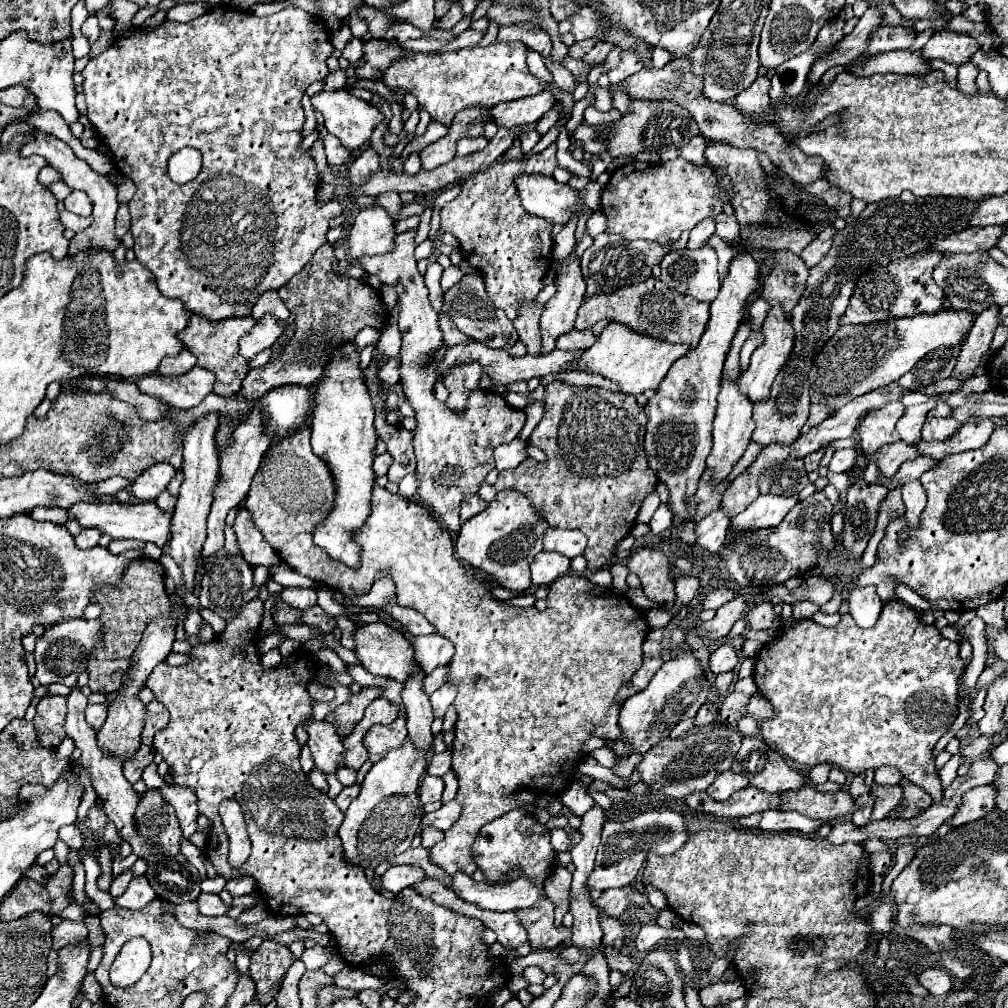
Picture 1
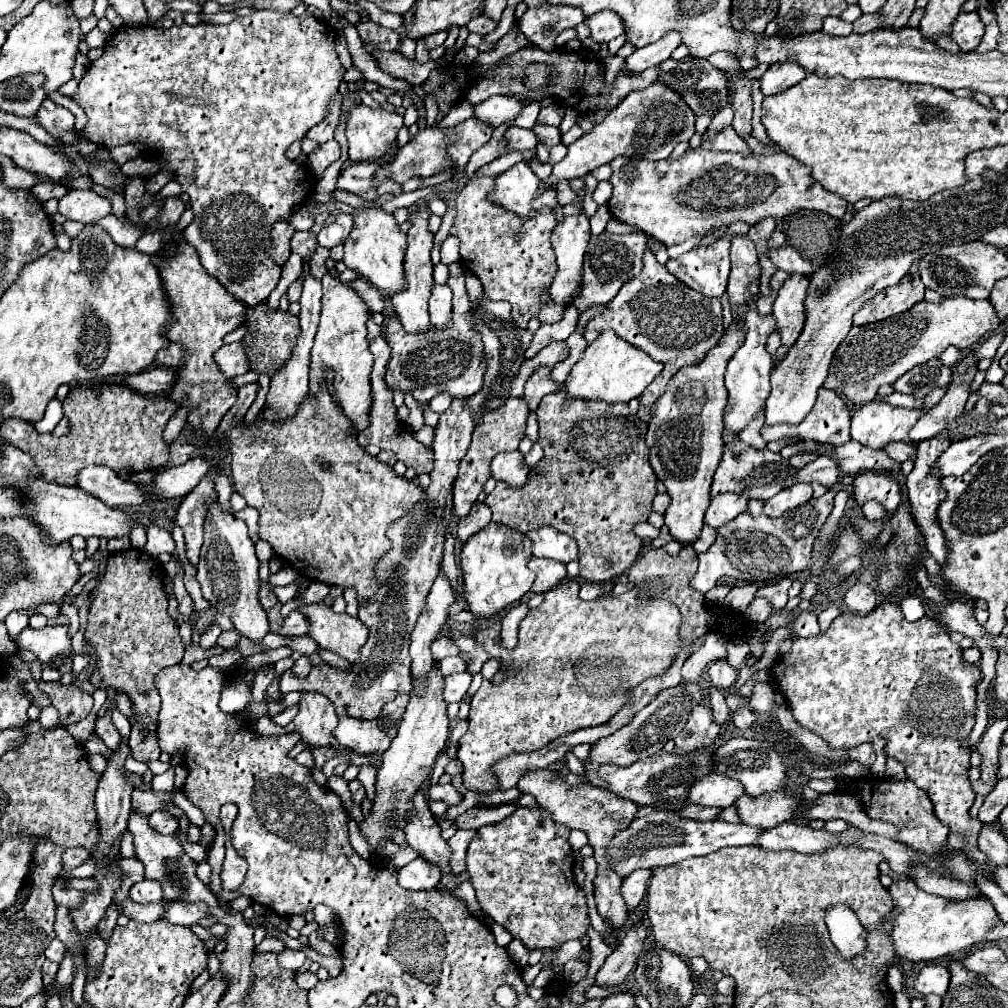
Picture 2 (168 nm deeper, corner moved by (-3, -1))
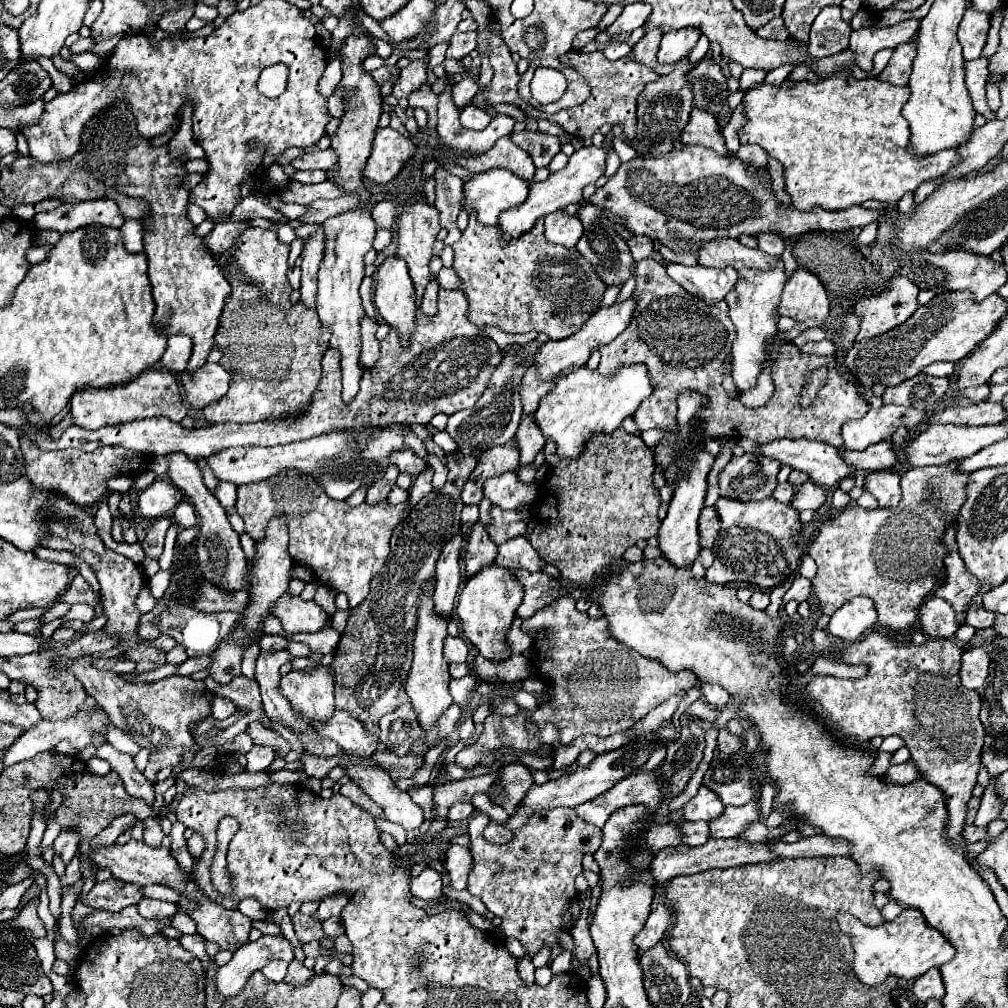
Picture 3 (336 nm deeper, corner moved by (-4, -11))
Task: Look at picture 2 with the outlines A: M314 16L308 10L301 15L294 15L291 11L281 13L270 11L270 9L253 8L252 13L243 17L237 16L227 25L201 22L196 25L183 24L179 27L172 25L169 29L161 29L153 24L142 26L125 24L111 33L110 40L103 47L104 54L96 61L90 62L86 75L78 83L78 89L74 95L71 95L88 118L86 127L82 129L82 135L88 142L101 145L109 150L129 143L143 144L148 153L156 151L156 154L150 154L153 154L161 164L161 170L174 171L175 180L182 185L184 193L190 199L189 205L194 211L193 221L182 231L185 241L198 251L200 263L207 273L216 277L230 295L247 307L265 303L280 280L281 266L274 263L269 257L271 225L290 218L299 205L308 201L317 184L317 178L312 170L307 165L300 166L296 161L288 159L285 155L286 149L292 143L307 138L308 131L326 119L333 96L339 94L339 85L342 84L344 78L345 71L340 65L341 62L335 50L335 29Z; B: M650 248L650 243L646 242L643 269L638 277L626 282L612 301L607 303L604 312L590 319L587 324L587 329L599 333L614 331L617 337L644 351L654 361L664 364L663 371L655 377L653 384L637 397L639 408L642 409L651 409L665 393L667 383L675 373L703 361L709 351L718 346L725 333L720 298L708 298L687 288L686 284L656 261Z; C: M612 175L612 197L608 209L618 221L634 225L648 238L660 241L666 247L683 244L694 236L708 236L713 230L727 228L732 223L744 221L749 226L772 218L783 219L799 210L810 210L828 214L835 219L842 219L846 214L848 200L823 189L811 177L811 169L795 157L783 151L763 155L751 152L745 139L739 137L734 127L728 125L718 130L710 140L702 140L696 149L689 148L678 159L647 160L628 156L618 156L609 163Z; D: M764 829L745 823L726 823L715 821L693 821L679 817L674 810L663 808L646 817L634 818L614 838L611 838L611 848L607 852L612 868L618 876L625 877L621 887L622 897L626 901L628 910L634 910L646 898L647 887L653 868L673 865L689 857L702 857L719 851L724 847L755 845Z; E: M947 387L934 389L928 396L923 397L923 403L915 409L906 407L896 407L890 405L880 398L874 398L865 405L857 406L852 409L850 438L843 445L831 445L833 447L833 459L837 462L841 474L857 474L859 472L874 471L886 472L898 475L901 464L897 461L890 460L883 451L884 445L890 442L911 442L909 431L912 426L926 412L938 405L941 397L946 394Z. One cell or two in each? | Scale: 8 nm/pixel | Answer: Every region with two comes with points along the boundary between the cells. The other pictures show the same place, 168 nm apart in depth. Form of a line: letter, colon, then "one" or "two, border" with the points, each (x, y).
A: one
B: one
C: two, border (701, 146), (714, 151), (739, 151), (744, 154), (751, 152)
D: two, border (652, 868), (634, 869), (625, 878)
E: two, border (851, 440), (872, 448), (882, 449)

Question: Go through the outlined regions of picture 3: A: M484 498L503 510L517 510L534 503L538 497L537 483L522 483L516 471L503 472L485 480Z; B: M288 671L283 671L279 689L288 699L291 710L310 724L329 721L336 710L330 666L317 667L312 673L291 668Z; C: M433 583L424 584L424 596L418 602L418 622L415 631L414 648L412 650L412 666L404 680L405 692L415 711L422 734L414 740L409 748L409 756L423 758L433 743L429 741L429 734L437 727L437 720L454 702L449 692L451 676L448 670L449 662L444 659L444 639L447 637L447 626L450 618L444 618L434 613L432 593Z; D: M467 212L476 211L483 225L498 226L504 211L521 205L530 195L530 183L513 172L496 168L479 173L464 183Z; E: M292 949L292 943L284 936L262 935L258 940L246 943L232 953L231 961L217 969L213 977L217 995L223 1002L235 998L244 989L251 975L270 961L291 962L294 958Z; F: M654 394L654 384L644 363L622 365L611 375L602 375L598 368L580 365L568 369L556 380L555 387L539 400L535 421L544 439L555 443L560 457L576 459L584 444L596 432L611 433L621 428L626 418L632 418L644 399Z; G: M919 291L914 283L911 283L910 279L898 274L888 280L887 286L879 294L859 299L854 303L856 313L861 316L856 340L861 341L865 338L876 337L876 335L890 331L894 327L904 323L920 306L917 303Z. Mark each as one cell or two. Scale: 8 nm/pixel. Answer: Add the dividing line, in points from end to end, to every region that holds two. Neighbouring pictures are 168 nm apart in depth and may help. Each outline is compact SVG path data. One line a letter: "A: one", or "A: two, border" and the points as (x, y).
A: one
B: one
C: one
D: one
E: one
F: one
G: one

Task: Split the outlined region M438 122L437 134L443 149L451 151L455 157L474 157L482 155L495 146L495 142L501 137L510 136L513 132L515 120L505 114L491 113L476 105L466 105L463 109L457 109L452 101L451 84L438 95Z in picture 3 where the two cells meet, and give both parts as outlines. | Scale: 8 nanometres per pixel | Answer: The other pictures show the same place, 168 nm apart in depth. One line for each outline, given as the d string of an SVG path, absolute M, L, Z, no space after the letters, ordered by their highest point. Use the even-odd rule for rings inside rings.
M451 84L438 95L437 134L443 149L451 151L455 157L482 155L495 146L501 137L510 136L515 120L505 114L493 113L491 122L483 130L474 131L461 125L460 109L452 101Z
M469 104L460 109L459 120L466 129L479 131L487 127L487 124L491 122L492 116L493 113L491 111Z

